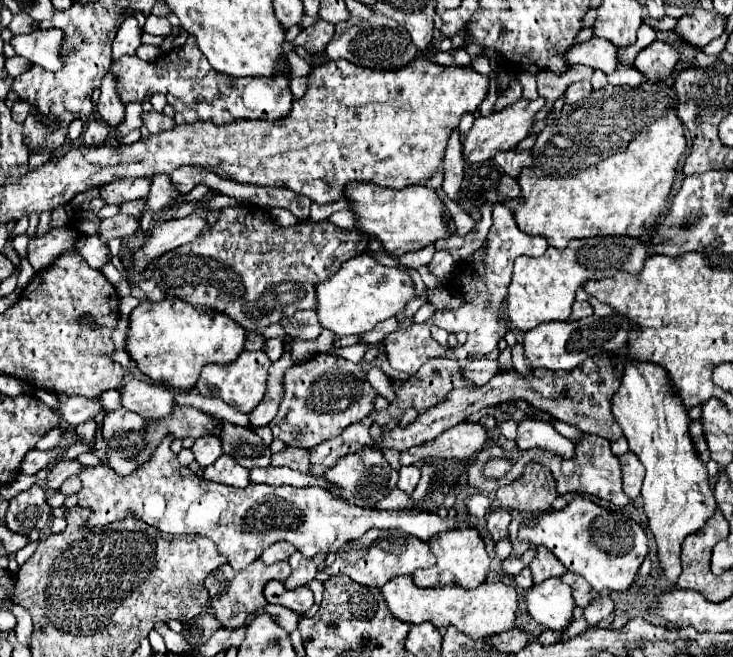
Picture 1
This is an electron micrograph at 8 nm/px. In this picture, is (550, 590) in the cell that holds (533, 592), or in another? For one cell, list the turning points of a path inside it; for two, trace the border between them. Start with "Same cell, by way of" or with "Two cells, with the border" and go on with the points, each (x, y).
Same cell, by way of (541, 590)

